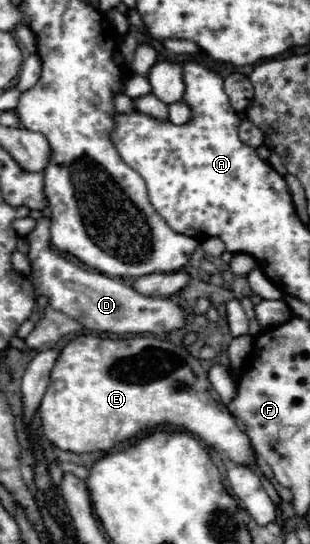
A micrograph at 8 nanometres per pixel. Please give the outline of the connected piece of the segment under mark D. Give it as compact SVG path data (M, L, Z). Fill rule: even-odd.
M41 217L41 223L27 235L29 261L33 265L31 281L39 295L43 295L51 307L63 311L71 319L79 321L85 329L113 335L165 335L185 327L185 311L171 299L139 295L133 287L111 279L99 271L85 269L65 259L51 247L49 219Z

